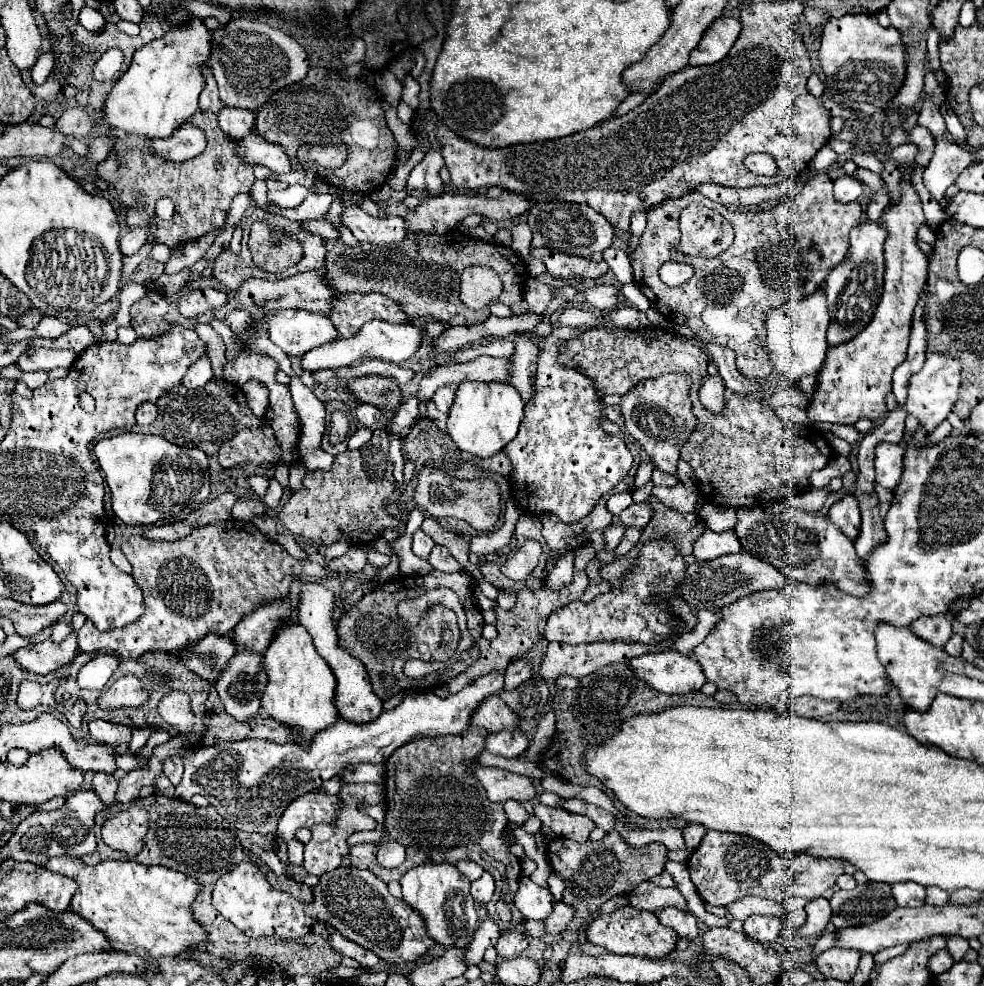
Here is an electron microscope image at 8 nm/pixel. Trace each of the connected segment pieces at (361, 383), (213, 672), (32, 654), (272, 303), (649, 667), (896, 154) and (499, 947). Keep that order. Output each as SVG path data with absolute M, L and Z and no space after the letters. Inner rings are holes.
M362 376L362 378L352 378L346 388L356 396L358 402L374 404L378 408L394 410L402 396L398 390L398 384L394 378L386 376Z
M208 634L202 640L198 640L194 646L172 650L168 654L180 658L180 662L190 672L216 686L218 676L226 668L226 662L230 662L230 658L236 654L236 646L230 636Z
M74 630L62 644L54 644L52 640L46 640L40 644L30 644L28 648L20 648L12 656L26 670L46 676L62 666L72 664L76 652L78 652L78 634Z
M312 270L312 272L302 272L296 276L290 276L286 280L260 280L260 278L248 278L238 290L224 288L228 292L228 304L224 306L224 316L230 310L246 310L256 322L262 322L270 312L284 310L284 308L294 308L294 310L308 310L314 314L326 314L332 308L332 296L336 296L334 290L326 284L322 270Z
M676 650L644 654L630 660L634 672L652 688L666 694L688 694L704 686L702 668L692 656L682 656Z
M900 144L898 148L892 150L890 156L902 164L902 172L904 172L910 164L914 164L914 156L916 154L918 154L918 148L916 146L912 146L912 144Z
M502 932L500 940L496 942L496 952L500 958L514 958L520 956L522 950L528 946L528 938L522 932Z

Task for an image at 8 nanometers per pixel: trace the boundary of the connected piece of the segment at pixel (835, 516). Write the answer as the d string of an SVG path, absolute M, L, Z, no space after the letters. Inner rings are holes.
M846 494L838 502L834 502L830 506L828 516L830 516L830 520L836 526L840 526L840 530L850 540L854 540L858 536L858 530L860 530L860 510L858 510L858 502L856 502L854 496Z

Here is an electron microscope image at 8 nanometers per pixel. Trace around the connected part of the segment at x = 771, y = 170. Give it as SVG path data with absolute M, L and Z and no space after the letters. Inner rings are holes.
M750 154L748 156L748 168L758 168L758 174L776 174L778 166L770 154Z

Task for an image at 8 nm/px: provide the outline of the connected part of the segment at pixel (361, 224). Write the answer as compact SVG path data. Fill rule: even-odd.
M342 206L342 224L358 238L368 242L400 242L404 238L404 220L394 218L374 218L366 214L360 206Z

